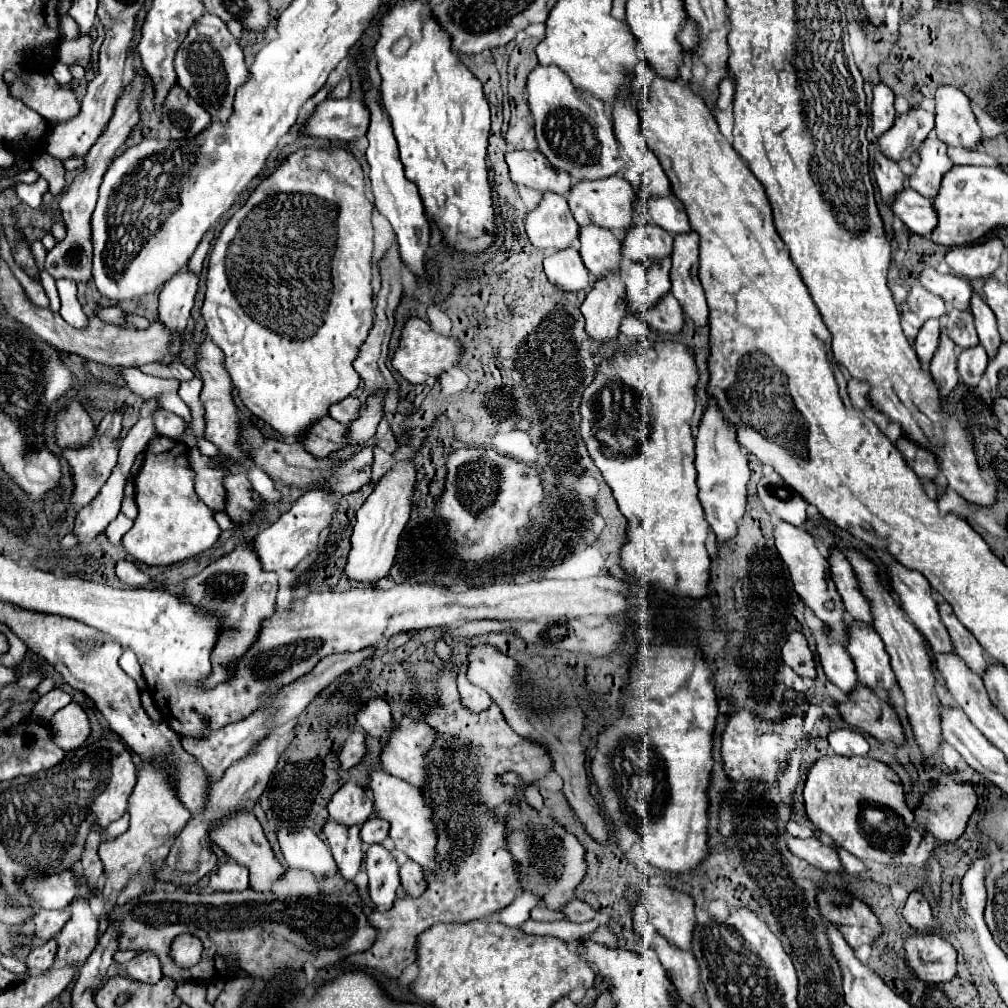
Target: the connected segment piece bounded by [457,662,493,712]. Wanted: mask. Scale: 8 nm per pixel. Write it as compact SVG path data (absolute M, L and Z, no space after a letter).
M463 662L459 666L459 672L457 672L457 684L459 684L463 706L467 706L469 710L475 710L475 712L489 708L493 704L491 698L489 698L489 694L483 692L483 690L479 690L479 688L475 688L471 682L467 682L465 670L467 670L467 662Z

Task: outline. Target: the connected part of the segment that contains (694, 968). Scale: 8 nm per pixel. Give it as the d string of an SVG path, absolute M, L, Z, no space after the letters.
M655 934L655 952L669 980L675 984L681 1000L691 1004L691 994L701 988L699 966L691 950L679 950L677 946L671 946L661 934Z

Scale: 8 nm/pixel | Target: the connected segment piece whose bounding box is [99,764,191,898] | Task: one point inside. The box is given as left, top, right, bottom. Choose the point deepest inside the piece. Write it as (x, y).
(153, 800)

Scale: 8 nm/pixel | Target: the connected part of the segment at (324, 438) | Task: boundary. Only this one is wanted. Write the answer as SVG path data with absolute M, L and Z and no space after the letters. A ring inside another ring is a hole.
M319 418L319 422L315 422L315 426L311 426L311 430L307 430L307 434L303 434L301 444L315 458L327 458L329 454L343 448L345 432L347 432L347 428L343 424L339 424L337 420ZM319 452L325 456L319 456Z

